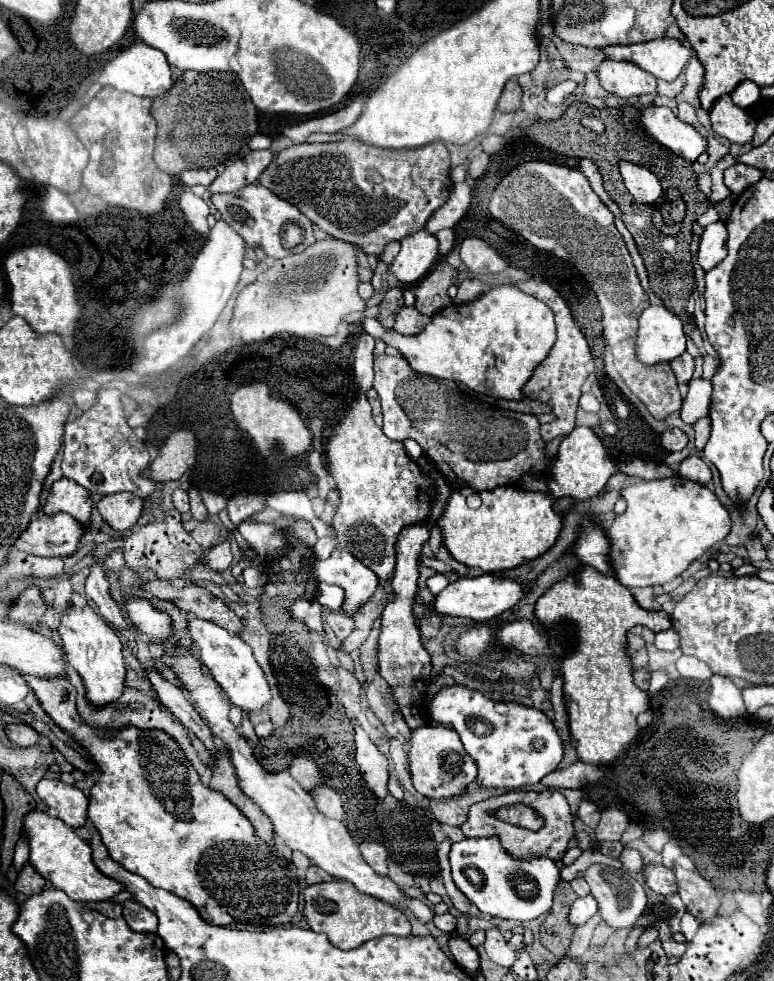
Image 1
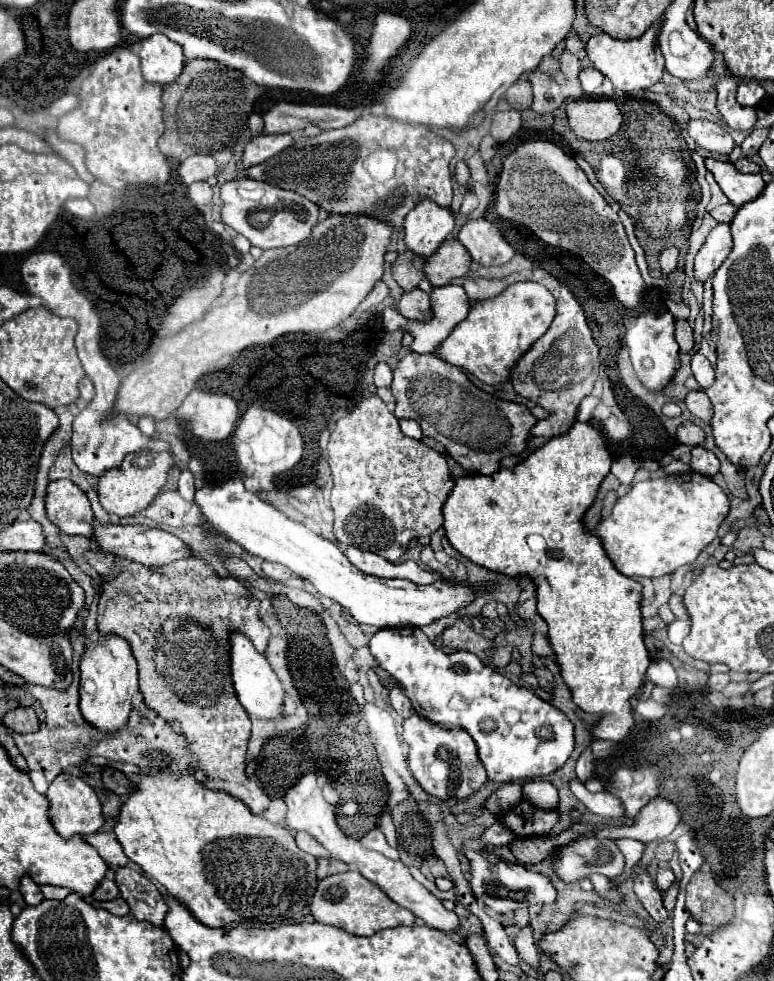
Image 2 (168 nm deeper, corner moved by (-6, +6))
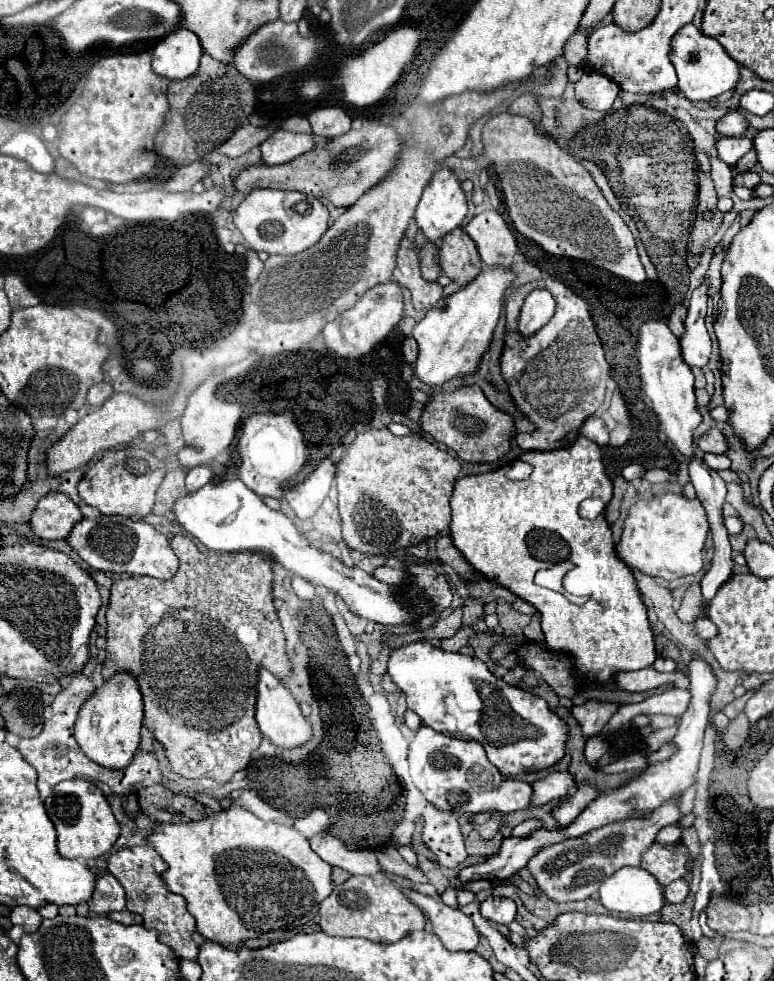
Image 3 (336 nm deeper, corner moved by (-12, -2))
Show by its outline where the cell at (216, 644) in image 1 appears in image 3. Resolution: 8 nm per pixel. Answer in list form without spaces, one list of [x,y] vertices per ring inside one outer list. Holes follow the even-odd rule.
[[[260,670],[258,680],[258,702],[256,702],[256,720],[260,732],[278,748],[298,748],[312,738],[312,724],[302,716],[298,702],[290,694],[290,690],[274,678],[268,670]]]

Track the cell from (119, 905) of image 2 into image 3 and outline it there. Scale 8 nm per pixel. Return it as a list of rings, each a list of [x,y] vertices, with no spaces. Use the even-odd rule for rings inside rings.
[[[122,910],[122,912],[112,912],[108,914],[114,922],[122,922],[122,924],[142,924],[142,918],[134,912],[128,912],[128,910]]]

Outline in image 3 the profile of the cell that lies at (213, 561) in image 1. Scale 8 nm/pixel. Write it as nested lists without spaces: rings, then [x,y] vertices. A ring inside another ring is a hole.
[[[124,516],[82,518],[66,536],[66,542],[88,566],[102,572],[132,574],[132,576],[146,574],[158,580],[168,580],[178,570],[178,558],[170,550],[168,538],[142,520],[134,522],[132,518],[124,518]]]

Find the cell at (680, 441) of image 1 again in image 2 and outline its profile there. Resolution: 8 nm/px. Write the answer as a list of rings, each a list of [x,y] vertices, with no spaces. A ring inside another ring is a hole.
[[[684,422],[682,426],[678,426],[676,430],[676,440],[680,444],[688,444],[688,446],[698,446],[704,440],[704,432],[700,426],[692,424],[692,422]]]

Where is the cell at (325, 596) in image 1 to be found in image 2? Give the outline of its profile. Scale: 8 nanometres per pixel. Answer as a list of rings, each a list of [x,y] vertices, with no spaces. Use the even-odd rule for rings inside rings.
[[[238,476],[220,486],[200,488],[194,500],[206,518],[206,530],[234,540],[246,552],[260,556],[262,560],[290,568],[298,578],[310,582],[322,596],[346,608],[360,624],[372,624],[376,628],[420,628],[470,606],[478,598],[478,592],[464,582],[438,580],[434,584],[420,586],[408,580],[386,580],[362,574],[344,558],[334,542],[314,534],[304,524],[286,518],[272,504],[260,500],[254,492],[248,492]]]

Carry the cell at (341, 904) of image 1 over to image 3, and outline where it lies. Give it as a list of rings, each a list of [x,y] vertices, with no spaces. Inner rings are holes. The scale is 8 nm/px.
[[[350,876],[344,884],[334,886],[334,892],[320,904],[318,924],[330,936],[362,936],[372,942],[390,944],[416,930],[424,930],[426,916],[402,894],[400,886],[392,882],[376,884],[370,876]]]

